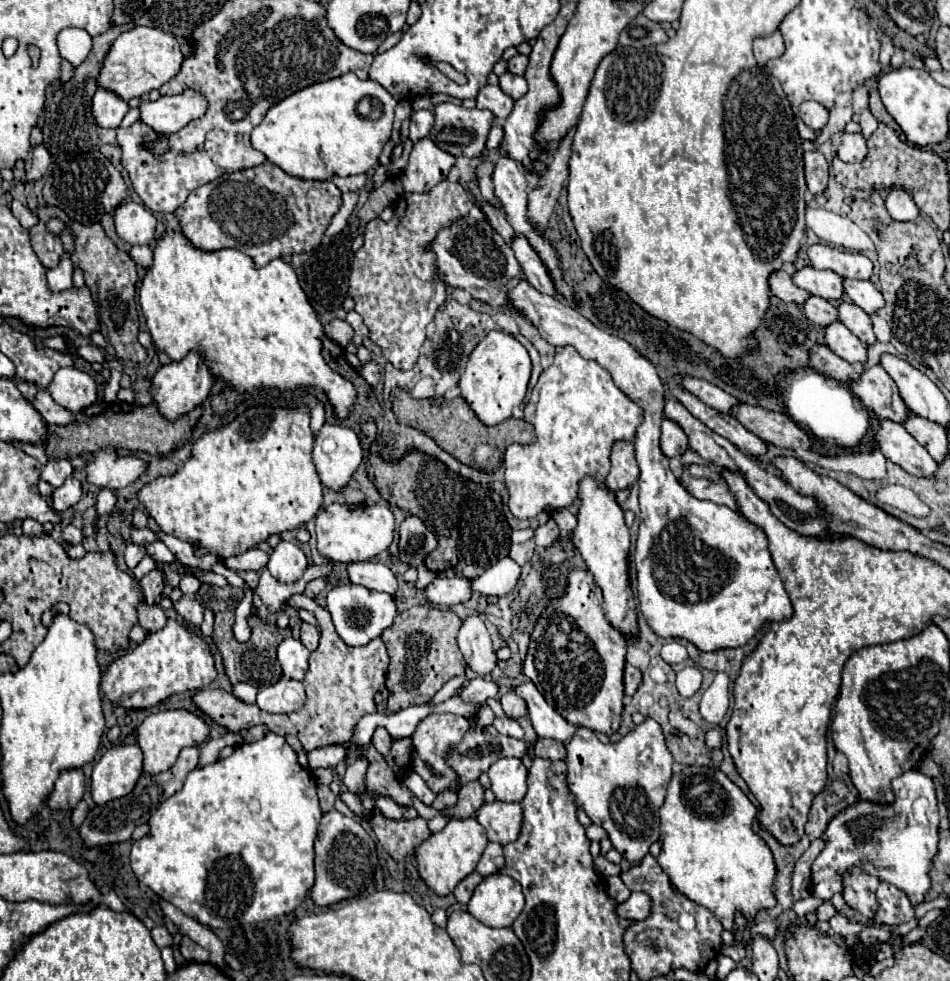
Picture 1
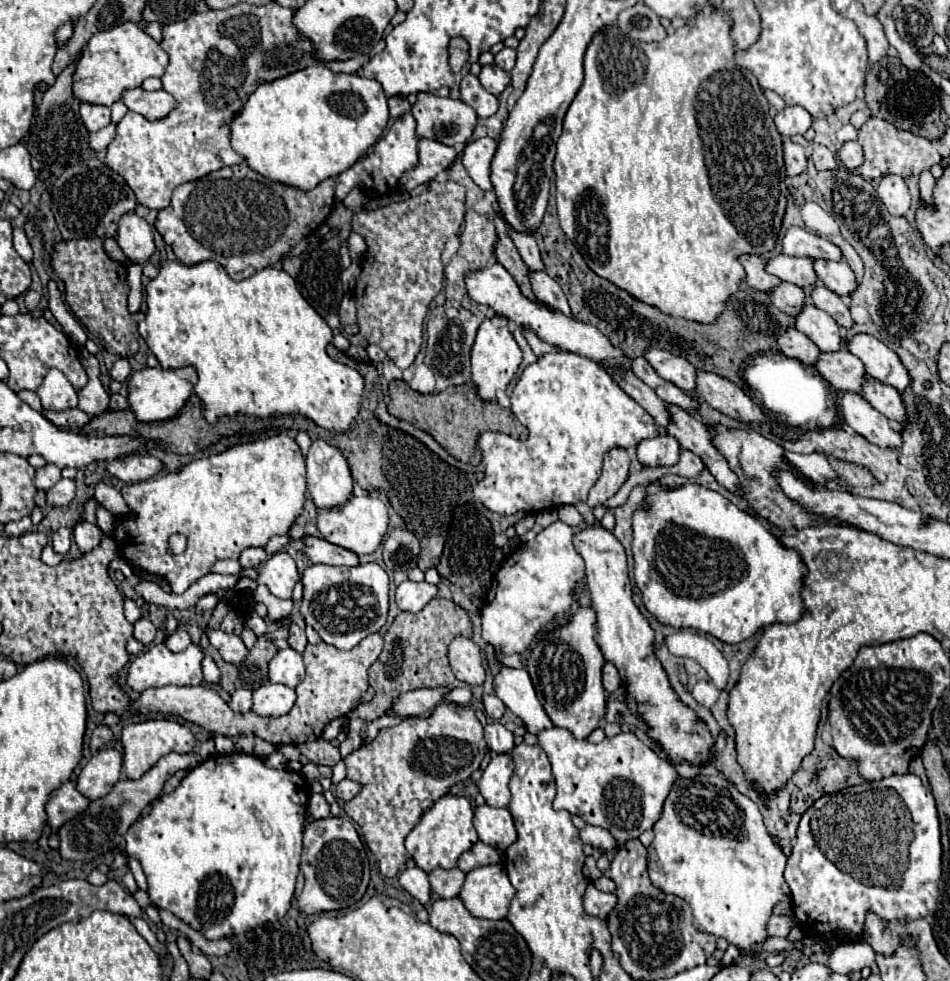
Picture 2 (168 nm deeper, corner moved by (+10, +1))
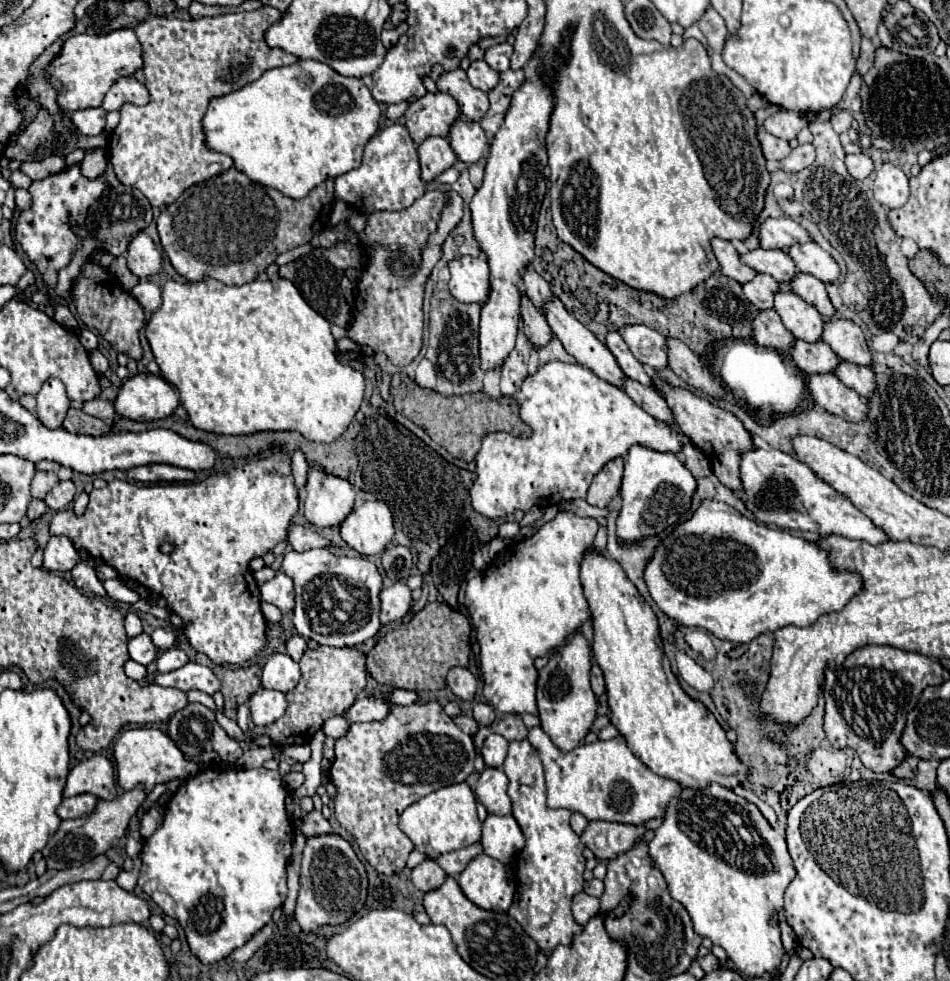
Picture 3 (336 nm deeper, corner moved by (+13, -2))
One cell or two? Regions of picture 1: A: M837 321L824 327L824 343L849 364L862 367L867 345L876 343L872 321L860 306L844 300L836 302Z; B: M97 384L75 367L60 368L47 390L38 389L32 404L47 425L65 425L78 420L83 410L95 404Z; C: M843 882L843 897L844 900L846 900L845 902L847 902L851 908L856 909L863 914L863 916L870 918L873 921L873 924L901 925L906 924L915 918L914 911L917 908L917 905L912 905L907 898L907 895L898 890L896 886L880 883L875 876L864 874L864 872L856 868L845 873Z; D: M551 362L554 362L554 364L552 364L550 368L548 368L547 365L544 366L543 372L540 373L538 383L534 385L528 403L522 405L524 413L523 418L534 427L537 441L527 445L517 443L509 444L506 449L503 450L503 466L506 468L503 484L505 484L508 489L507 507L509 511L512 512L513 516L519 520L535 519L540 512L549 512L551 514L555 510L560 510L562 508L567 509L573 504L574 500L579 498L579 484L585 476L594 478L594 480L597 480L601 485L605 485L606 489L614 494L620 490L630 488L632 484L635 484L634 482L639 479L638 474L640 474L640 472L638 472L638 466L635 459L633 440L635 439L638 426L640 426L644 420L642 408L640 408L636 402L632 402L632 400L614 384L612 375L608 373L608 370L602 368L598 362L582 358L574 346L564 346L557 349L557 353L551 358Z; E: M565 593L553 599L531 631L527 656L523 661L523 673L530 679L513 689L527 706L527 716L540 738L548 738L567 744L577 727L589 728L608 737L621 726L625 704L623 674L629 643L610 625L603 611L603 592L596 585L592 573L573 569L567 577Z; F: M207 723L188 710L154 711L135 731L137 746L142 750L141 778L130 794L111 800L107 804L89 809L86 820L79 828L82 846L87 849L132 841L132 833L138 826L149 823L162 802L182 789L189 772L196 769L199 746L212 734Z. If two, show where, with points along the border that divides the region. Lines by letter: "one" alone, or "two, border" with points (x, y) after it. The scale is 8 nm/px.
A: two, border (837, 321), (841, 321), (866, 345)
B: two, border (47, 390), (58, 403), (79, 414)
C: two, border (880, 883), (876, 888), (878, 905), (873, 919)
D: two, border (632, 442), (620, 439), (612, 445), (609, 456), (610, 468), (605, 475), (605, 484)
E: two, border (529, 680), (545, 701), (576, 727)
F: two, border (197, 747), (195, 745), (186, 746), (177, 755), (170, 767), (152, 775), (143, 775)

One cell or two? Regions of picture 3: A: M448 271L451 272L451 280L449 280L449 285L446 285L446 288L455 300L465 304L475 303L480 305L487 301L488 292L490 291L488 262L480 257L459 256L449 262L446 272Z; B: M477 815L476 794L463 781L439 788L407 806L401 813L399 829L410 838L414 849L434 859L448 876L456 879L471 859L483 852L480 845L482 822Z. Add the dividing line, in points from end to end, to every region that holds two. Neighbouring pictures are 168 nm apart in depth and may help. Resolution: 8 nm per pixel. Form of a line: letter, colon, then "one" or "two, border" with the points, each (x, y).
A: one
B: two, border (479, 843), (475, 842), (452, 851), (440, 853), (434, 859)

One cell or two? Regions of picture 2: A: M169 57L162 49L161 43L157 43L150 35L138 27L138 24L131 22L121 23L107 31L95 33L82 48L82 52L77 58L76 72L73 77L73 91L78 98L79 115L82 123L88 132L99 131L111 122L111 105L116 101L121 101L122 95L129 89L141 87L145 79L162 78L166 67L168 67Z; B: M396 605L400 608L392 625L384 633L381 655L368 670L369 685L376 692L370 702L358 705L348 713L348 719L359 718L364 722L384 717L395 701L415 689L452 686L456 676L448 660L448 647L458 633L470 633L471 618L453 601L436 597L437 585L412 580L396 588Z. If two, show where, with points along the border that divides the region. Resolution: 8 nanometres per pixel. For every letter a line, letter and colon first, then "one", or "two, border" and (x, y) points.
A: two, border (80, 103), (82, 101), (92, 102), (110, 107)
B: two, border (435, 597), (415, 612), (401, 612)

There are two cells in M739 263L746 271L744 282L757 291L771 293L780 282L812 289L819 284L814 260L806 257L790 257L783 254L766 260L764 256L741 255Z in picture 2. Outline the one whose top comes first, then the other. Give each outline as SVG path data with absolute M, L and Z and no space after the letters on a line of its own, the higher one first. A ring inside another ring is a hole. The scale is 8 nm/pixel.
M747 254L739 257L739 263L743 265L746 271L744 282L757 291L771 293L773 289L777 289L781 281L775 275L766 272L766 262L764 256Z
M783 254L774 256L767 260L766 272L775 275L781 282L798 285L804 289L812 289L820 283L814 269L814 260L806 257L790 257Z

